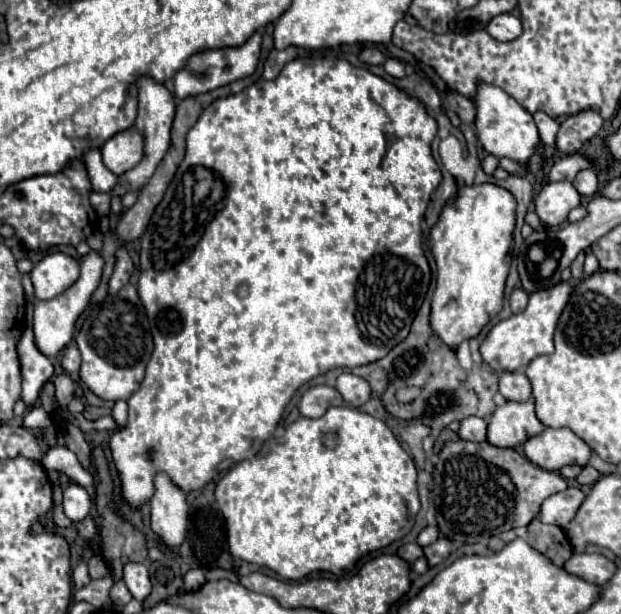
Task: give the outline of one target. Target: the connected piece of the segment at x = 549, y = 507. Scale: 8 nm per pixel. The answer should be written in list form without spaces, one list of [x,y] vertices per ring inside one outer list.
[[[568,487],[566,491],[556,493],[556,495],[548,497],[542,503],[542,509],[540,509],[540,517],[538,519],[544,521],[544,523],[566,527],[568,521],[574,519],[576,511],[580,509],[580,505],[582,505],[584,499],[586,499],[586,495],[584,495],[582,489]]]

